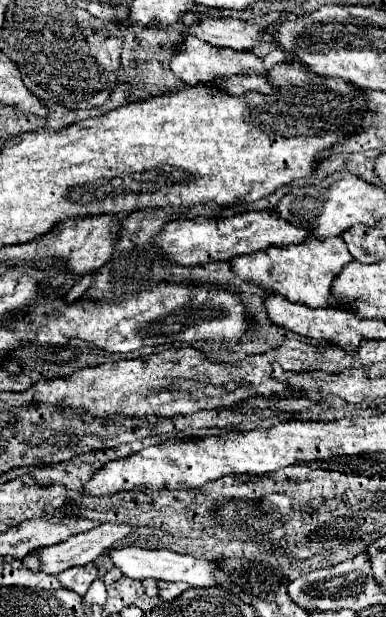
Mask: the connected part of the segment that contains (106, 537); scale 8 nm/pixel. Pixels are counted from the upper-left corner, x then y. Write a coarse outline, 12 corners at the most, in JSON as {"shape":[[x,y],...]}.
{"shape":[[102,524],[48,548],[22,564],[60,574],[98,558],[130,536],[130,524]]}

